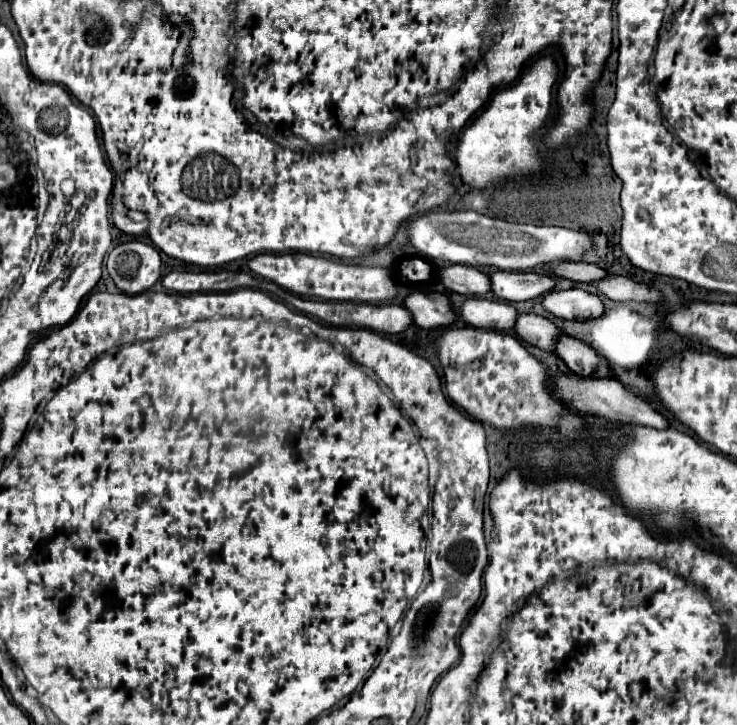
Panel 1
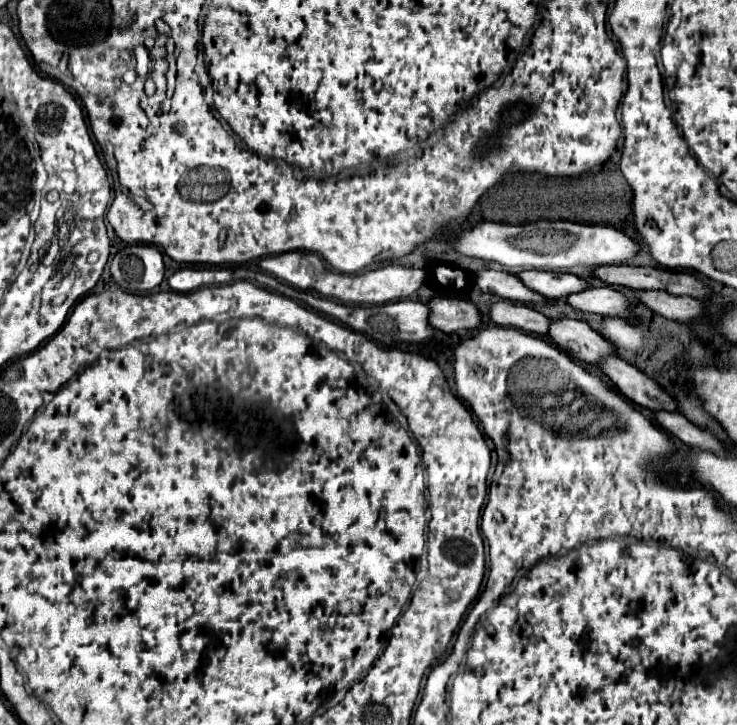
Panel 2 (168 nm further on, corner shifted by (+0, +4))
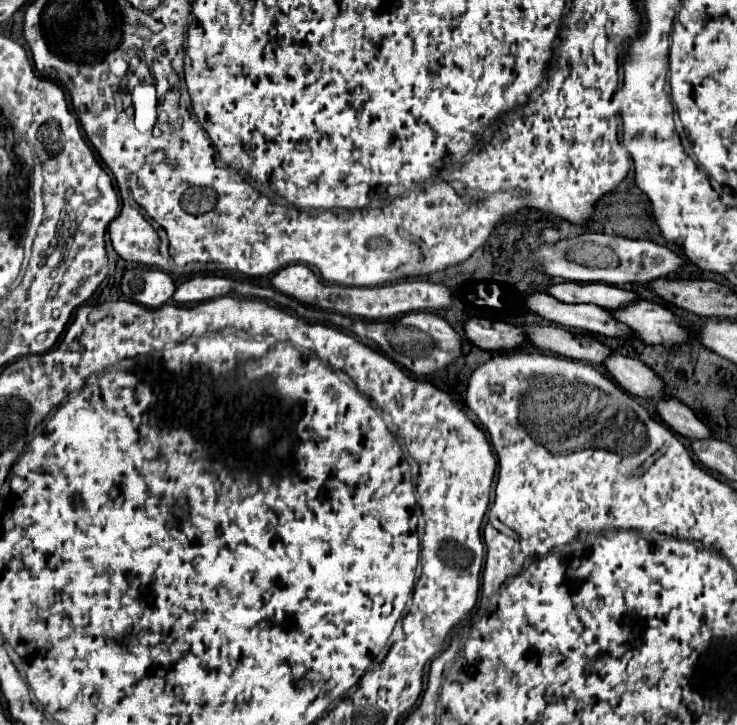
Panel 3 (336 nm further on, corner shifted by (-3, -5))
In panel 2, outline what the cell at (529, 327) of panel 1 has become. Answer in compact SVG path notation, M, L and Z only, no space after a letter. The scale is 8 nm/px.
M552 319L548 337L554 341L554 345L562 347L574 359L584 363L598 363L604 355L616 353L614 347L584 321Z

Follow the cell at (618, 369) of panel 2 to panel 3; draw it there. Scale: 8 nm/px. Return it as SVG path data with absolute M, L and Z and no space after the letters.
M665 400L665 402L657 402L657 412L659 416L681 436L685 438L705 438L705 436L713 436L711 430L691 412L691 408L687 408L685 404L681 404L679 400Z

